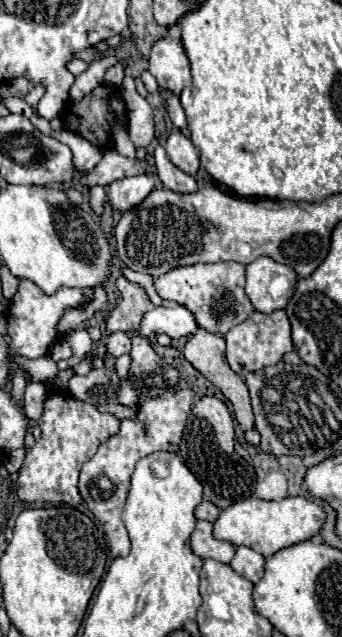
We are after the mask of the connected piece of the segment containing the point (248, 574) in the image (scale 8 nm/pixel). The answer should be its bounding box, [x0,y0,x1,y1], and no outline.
[230,547,266,583]

